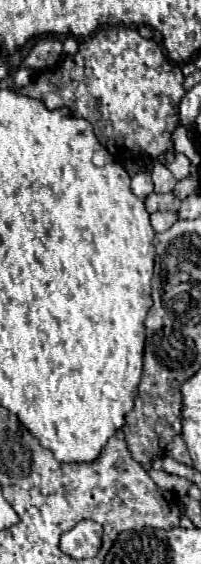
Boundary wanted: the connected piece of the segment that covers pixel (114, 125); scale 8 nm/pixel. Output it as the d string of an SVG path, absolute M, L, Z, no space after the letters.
M103 27L79 43L75 55L67 55L55 71L39 73L33 83L19 89L21 95L41 101L47 109L69 109L69 115L83 117L93 125L95 137L117 161L129 157L159 157L169 147L173 147L173 131L179 125L179 101L185 95L183 73L177 63L173 63L165 51L153 41L143 39L135 27Z

